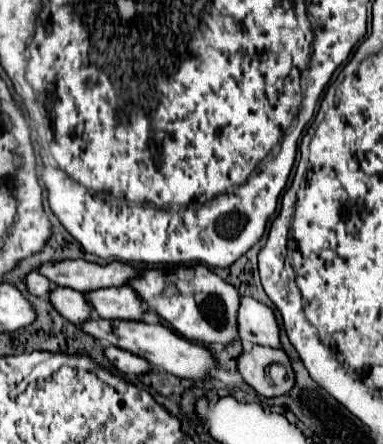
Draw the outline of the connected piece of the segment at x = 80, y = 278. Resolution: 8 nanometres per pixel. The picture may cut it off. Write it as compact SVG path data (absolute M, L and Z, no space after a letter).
M62 260L56 264L44 264L38 268L38 272L48 276L52 284L66 286L78 292L94 292L98 288L124 286L140 276L142 270L122 262L110 262L102 266L86 260Z

